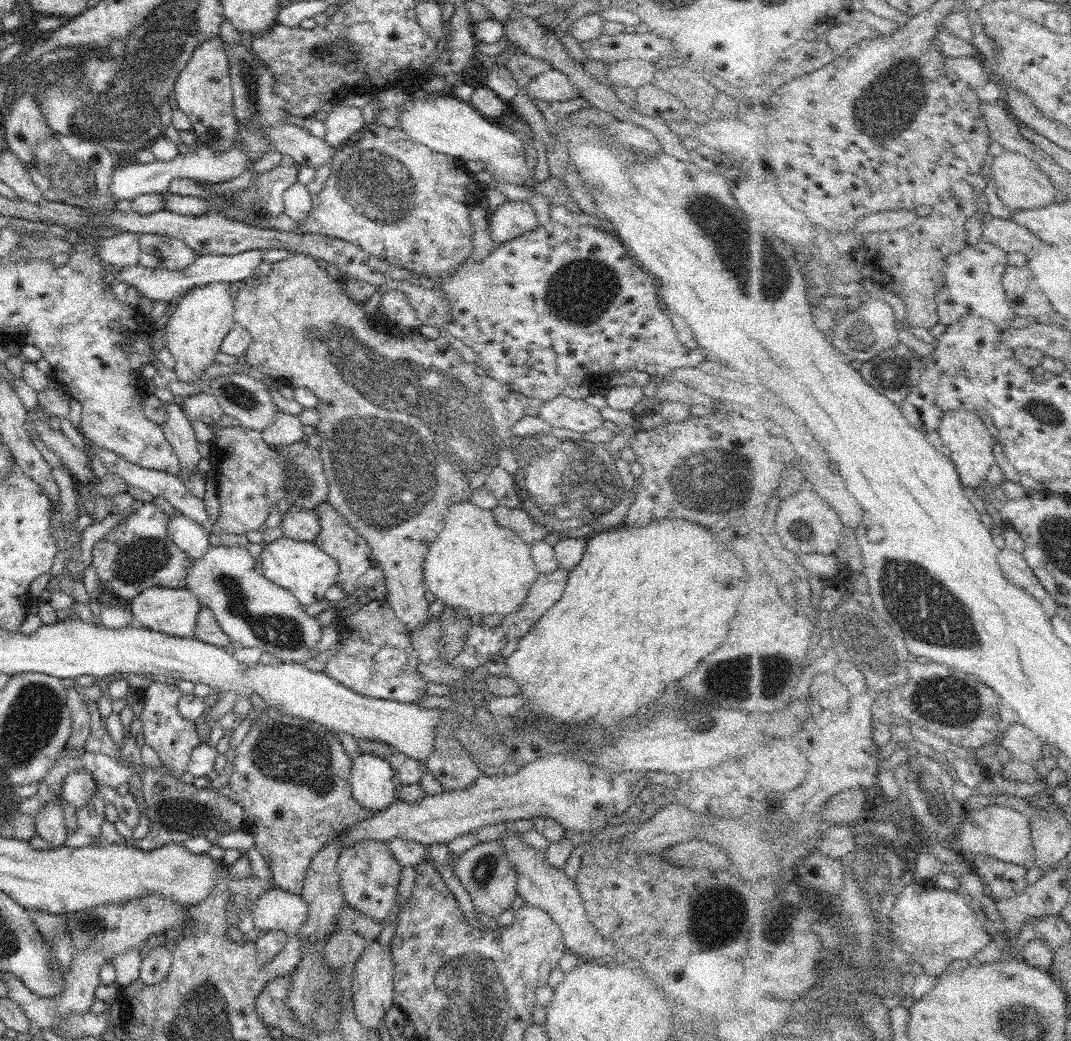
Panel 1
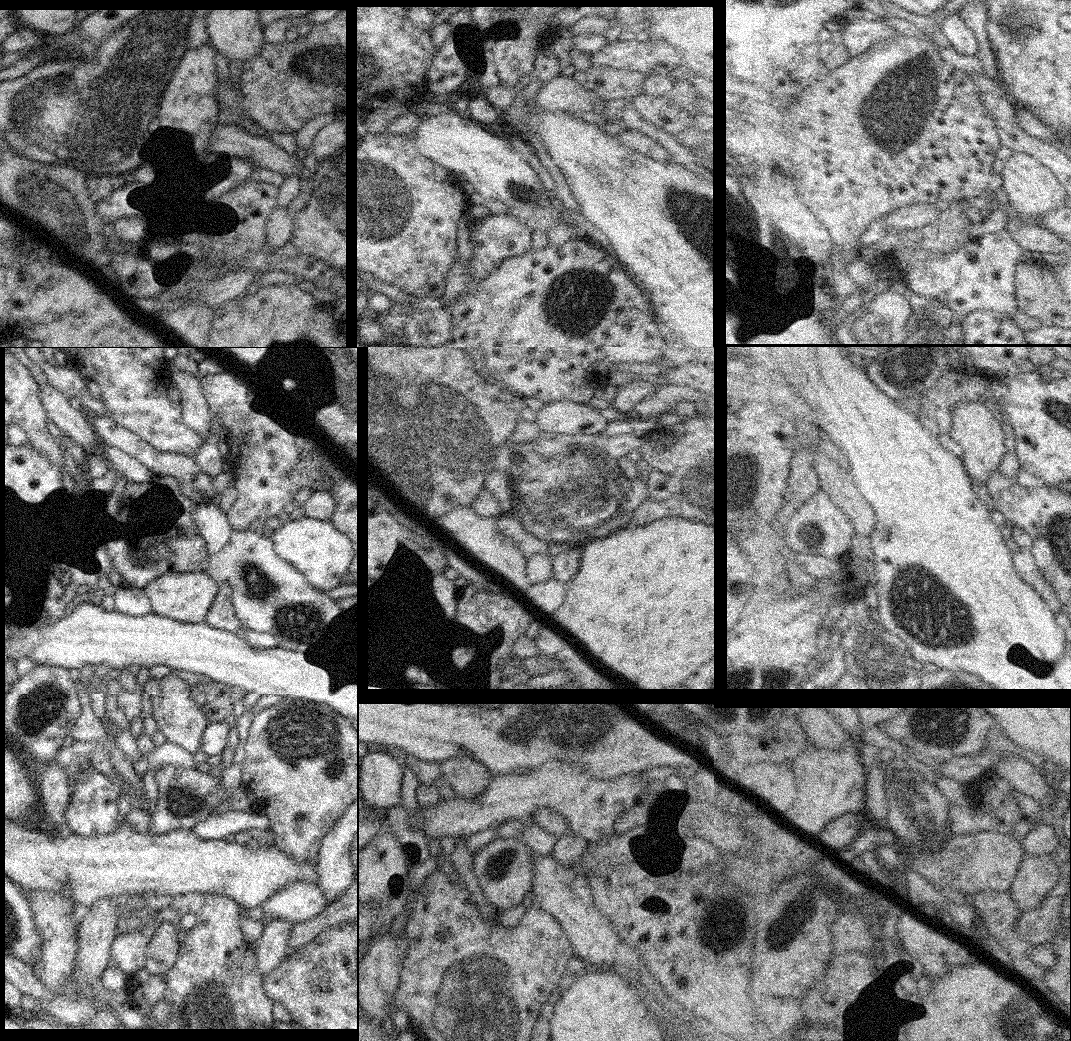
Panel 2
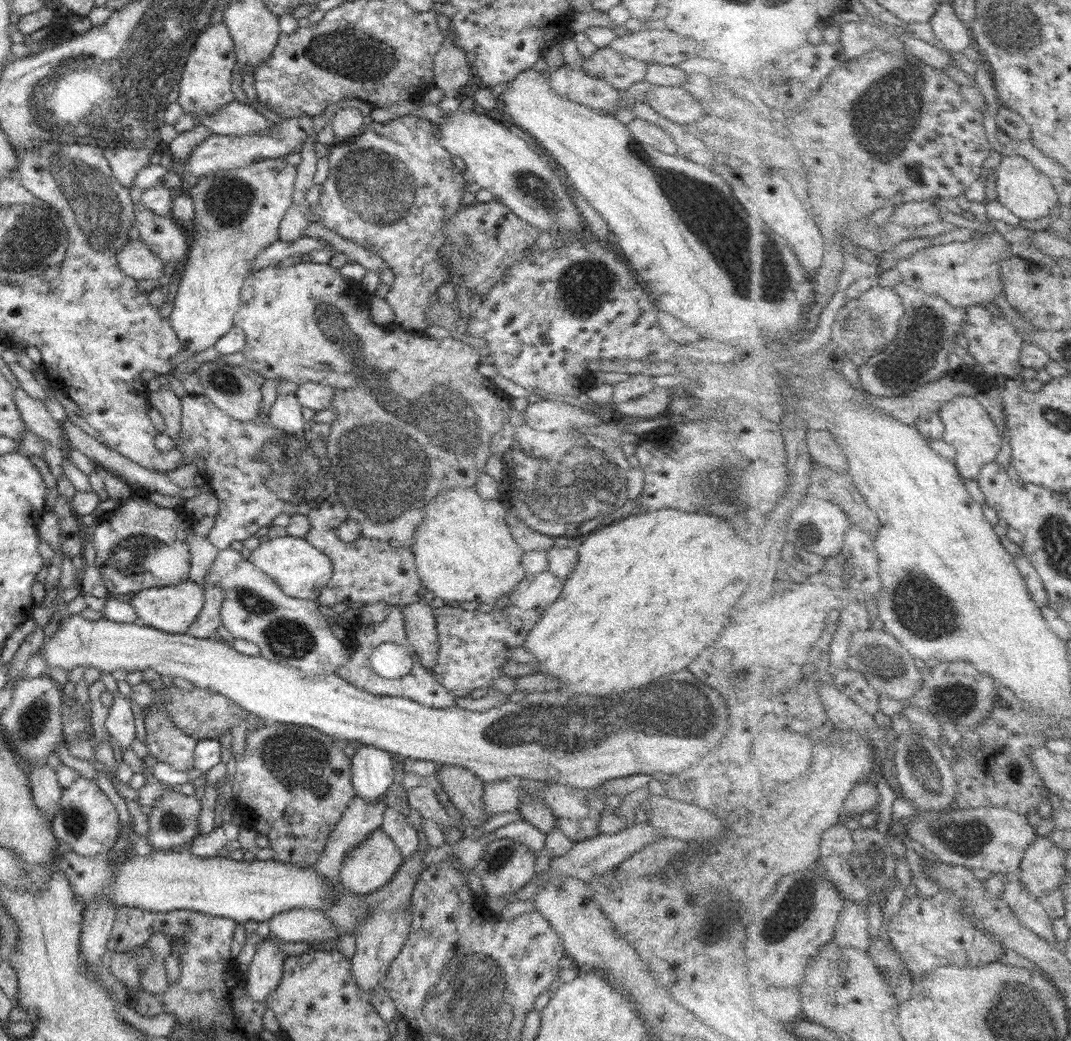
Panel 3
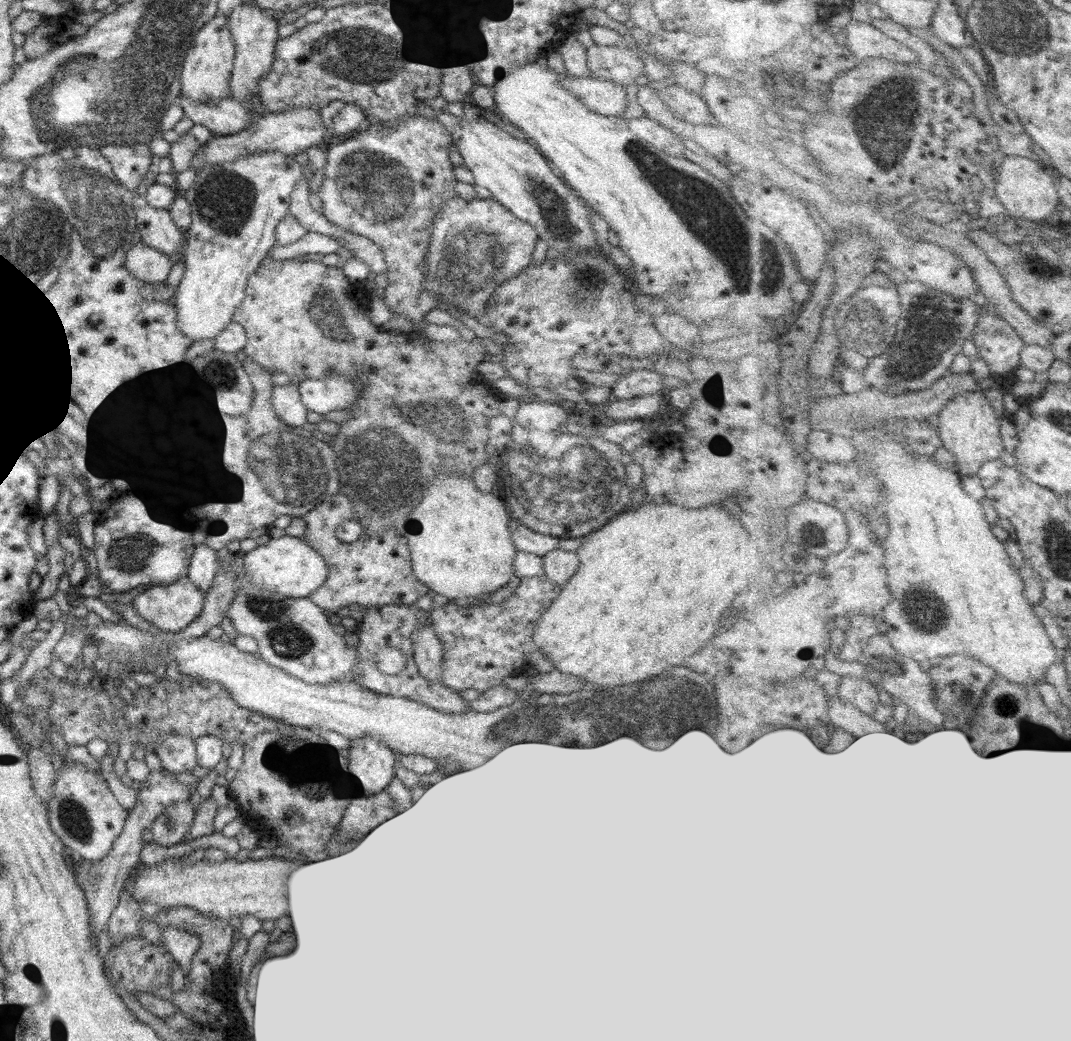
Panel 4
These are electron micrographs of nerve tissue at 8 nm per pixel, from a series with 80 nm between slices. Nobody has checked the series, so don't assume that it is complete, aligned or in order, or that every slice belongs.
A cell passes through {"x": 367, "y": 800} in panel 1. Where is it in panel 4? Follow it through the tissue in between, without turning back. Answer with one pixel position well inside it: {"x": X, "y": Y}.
{"x": 372, "y": 765}

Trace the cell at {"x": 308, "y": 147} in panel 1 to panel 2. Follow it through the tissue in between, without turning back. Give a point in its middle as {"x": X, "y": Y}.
{"x": 227, "y": 140}

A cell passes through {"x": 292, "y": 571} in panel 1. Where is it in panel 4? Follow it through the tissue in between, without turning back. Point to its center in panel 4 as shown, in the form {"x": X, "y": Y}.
{"x": 287, "y": 566}

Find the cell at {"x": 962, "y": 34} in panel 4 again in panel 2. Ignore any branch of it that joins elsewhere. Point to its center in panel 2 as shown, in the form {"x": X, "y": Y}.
{"x": 955, "y": 28}

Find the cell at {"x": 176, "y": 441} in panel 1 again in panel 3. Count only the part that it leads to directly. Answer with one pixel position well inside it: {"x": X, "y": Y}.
{"x": 171, "y": 407}

